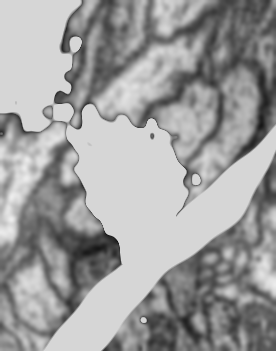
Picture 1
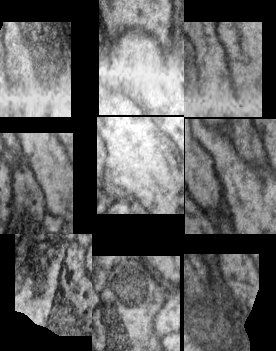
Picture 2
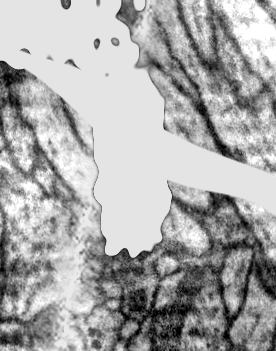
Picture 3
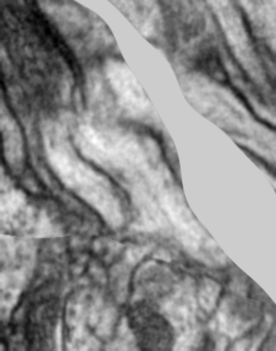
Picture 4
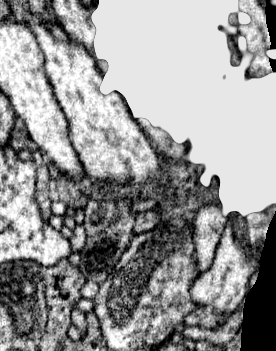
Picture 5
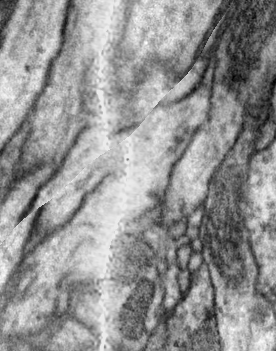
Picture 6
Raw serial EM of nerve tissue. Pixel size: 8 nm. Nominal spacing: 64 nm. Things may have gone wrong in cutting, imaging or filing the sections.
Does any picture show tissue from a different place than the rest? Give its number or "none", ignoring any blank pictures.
none

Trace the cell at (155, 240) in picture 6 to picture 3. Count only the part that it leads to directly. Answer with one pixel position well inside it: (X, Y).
(168, 263)

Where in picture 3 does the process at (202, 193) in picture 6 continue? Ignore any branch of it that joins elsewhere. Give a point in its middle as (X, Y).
(39, 102)

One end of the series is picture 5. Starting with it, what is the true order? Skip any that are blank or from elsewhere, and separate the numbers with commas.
5, 3, 1, 4, 2, 6

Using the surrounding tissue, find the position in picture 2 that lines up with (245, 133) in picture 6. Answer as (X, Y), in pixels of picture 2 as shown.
(13, 138)

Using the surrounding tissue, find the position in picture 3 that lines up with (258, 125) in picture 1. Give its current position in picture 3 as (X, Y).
(38, 137)

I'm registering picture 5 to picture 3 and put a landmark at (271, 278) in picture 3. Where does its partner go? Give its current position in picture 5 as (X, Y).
(240, 248)

